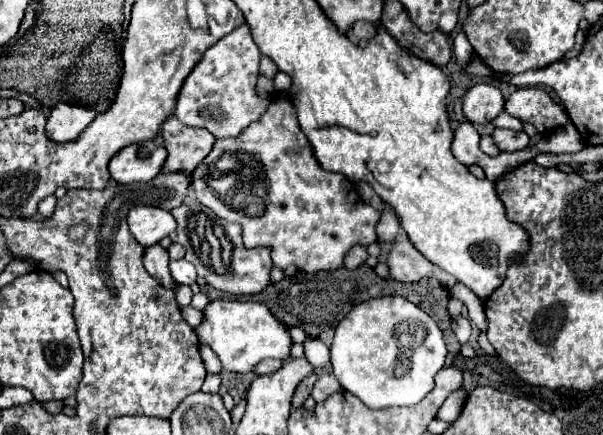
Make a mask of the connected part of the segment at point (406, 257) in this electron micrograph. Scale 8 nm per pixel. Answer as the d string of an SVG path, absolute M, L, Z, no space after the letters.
M401 238L393 244L387 264L391 268L391 278L397 282L419 282L421 278L429 276L437 278L445 288L451 288L457 282L449 272L425 260L409 238Z

